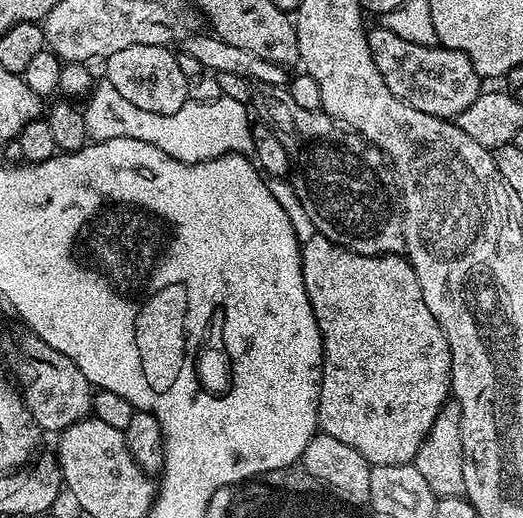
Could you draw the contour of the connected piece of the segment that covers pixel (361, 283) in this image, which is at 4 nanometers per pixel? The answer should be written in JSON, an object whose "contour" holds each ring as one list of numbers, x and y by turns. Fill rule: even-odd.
{"contour":[[316,233,311,240,302,243,299,255,305,280,305,292,309,296,309,304,313,308,313,316,317,320,317,328,321,332,323,341,323,375,319,389,319,430,333,436,333,440,341,440,341,444,349,444,349,448,361,452,361,456,365,456,365,460,372,466,405,466,414,463,429,428,433,428,433,420,437,420,437,412,448,402,451,394,449,340,445,340,445,332,441,324,437,324,433,312,429,312,425,304,425,296,421,292,417,272,413,272,411,263,399,254,378,254,377,256,355,254,345,249,344,246,333,244,333,240]]}

